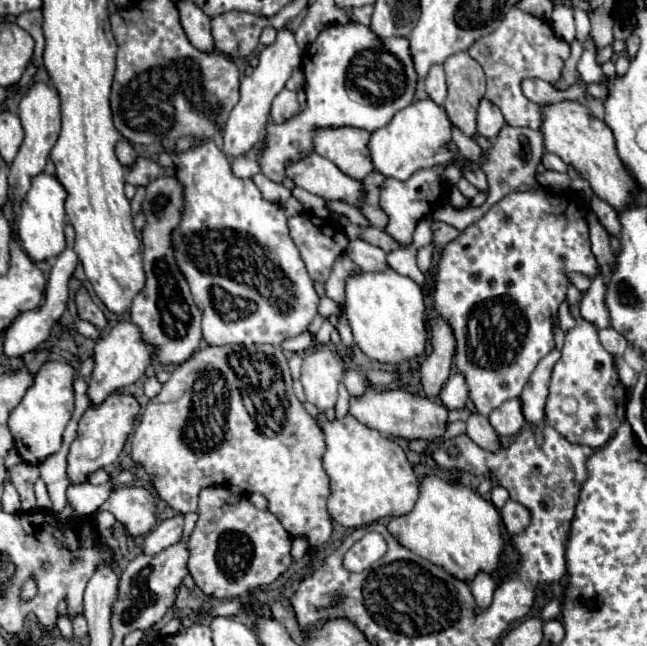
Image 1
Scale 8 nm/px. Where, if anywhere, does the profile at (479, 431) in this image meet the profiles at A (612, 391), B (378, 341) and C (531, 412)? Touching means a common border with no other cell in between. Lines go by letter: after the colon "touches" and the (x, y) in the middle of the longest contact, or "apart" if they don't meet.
A: apart
B: apart
C: apart

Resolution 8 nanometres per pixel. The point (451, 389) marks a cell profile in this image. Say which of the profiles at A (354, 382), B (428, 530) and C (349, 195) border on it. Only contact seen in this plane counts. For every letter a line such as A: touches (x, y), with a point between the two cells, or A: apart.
A: apart
B: apart
C: apart

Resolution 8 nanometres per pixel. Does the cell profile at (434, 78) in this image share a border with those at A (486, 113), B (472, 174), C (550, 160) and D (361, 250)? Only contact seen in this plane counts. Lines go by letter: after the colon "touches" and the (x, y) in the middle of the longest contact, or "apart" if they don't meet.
A: apart
B: touches (433, 100)
C: apart
D: apart

